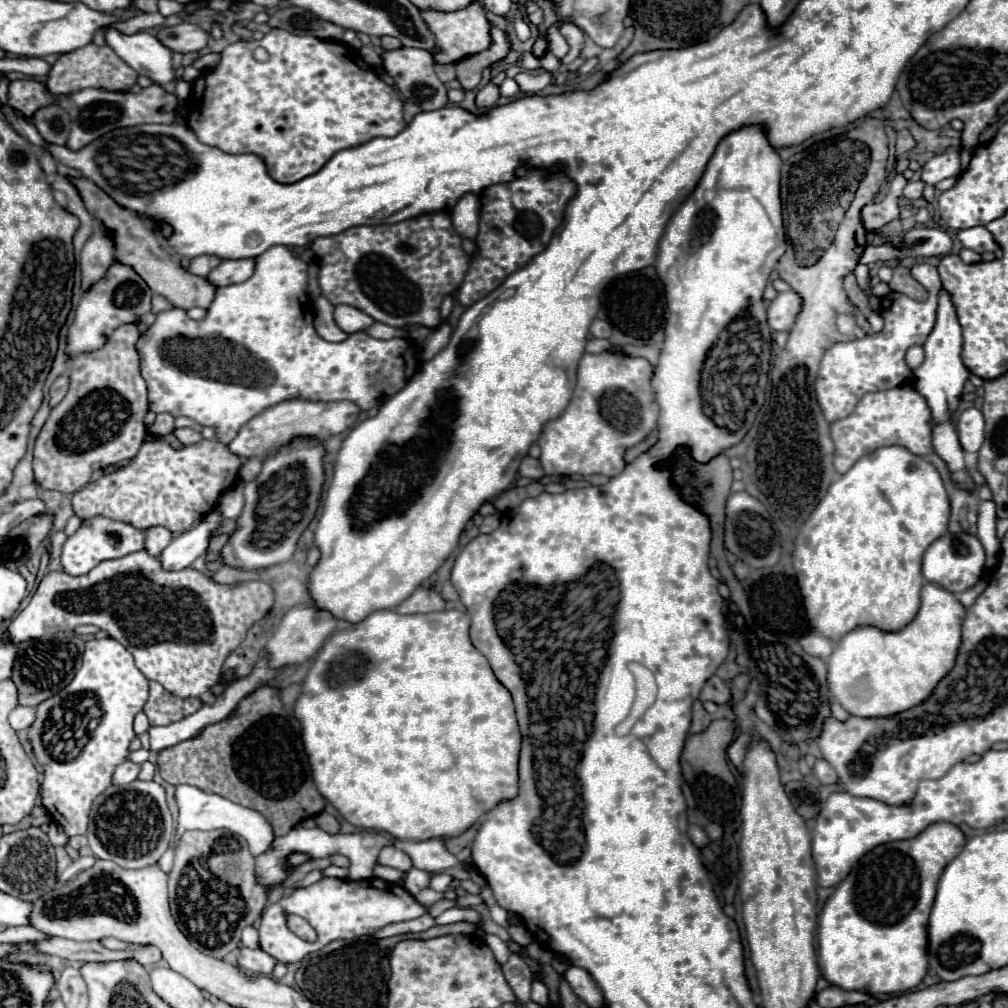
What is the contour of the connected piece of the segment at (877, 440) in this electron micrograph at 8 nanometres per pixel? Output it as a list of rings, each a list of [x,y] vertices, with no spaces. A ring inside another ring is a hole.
[[[904,382],[898,388],[866,394],[850,416],[832,424],[832,440],[836,446],[834,468],[838,474],[850,470],[862,454],[876,450],[878,446],[902,444],[912,454],[926,456],[932,452],[932,412],[926,398],[914,388],[914,384]]]

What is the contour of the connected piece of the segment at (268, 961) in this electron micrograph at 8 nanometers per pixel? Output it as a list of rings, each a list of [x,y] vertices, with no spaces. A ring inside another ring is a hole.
[[[242,948],[240,950],[240,968],[248,970],[248,972],[258,972],[258,974],[270,974],[270,970],[274,968],[278,960],[270,958],[270,954],[266,954],[264,950],[256,948]]]

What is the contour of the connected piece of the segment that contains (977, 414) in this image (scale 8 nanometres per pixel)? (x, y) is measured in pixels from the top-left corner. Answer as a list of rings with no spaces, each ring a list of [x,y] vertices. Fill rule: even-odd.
[[[966,408],[958,418],[958,438],[966,452],[978,452],[984,442],[984,416],[978,408]]]

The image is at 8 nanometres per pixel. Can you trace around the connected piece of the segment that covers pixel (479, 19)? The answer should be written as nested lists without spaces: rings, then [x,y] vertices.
[[[472,2],[466,10],[458,12],[436,12],[436,10],[426,10],[422,12],[422,18],[430,26],[430,30],[436,34],[436,46],[438,54],[434,56],[436,62],[448,64],[448,62],[458,62],[466,56],[474,56],[490,46],[490,22],[486,18],[486,12],[478,6],[478,2]]]

